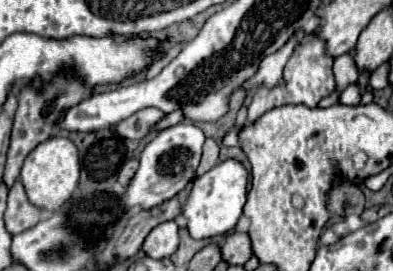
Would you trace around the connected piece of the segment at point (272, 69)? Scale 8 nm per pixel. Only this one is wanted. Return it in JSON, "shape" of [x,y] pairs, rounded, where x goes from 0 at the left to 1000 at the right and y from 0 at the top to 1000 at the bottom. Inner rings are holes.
{"shape":[[[743,137],[712,188],[702,188],[697,203],[672,210],[672,225],[662,232],[656,269],[651,269],[636,299],[626,299],[621,321],[651,328],[662,306],[677,306],[677,314],[687,314],[687,321],[718,306],[718,247],[728,240],[728,225],[733,225],[738,196],[748,188],[748,173],[758,166],[758,151],[763,151],[758,137]]]}

